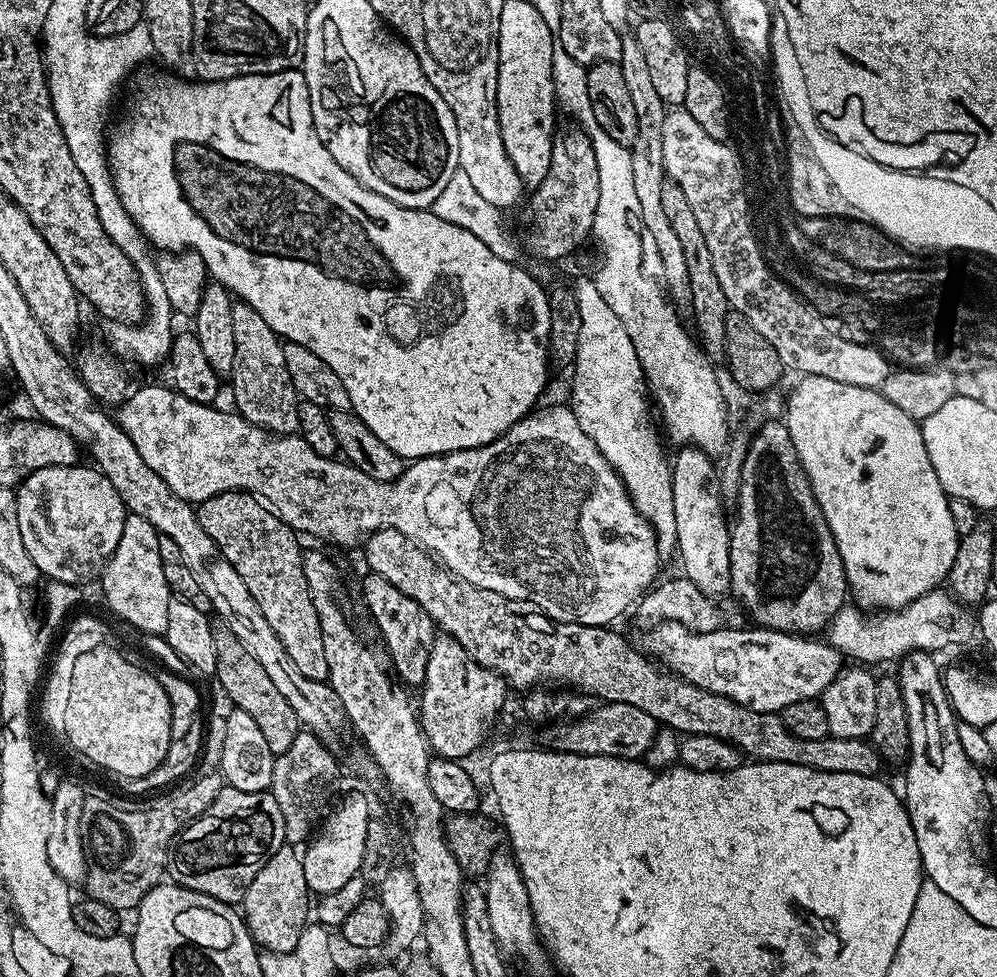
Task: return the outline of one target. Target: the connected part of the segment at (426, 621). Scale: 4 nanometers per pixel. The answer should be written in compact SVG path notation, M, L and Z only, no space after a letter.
M371 574L365 577L360 592L364 595L364 604L368 607L368 612L372 615L381 638L384 639L384 648L392 659L391 671L395 673L398 680L400 675L401 685L423 685L426 678L426 662L430 662L430 646L438 635L436 625L432 623L430 614L426 614L426 610L418 606L418 602L406 598L406 594L402 594L402 590L397 590L390 582L386 582L386 578Z

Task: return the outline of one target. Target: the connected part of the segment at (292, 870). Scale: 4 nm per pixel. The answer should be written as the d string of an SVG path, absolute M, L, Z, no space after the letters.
M295 847L279 848L254 874L254 882L242 901L244 925L257 946L266 952L289 952L298 944L302 930L310 920L310 893L306 886L306 870L301 853Z

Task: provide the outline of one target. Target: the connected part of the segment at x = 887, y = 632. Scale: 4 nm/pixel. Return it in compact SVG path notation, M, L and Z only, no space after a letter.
M937 590L935 592L927 592L925 596L918 597L914 602L910 602L905 608L895 610L880 610L867 620L863 616L865 613L859 607L852 608L846 606L842 610L838 610L838 614L834 614L832 623L826 629L826 643L832 648L836 648L841 655L849 658L851 661L859 662L864 666L873 666L872 664L880 664L883 660L899 661L910 652L926 652L929 654L937 654L943 648L952 648L955 644L968 644L972 639L977 639L977 617L974 615L971 607L965 606L947 590Z

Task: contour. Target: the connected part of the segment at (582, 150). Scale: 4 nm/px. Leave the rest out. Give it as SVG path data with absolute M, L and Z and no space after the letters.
M579 126L561 127L553 135L550 150L550 170L542 182L535 185L532 198L528 202L528 233L523 243L540 260L560 260L571 252L576 252L592 236L594 218L598 210L598 162L594 159L594 146L588 133Z

